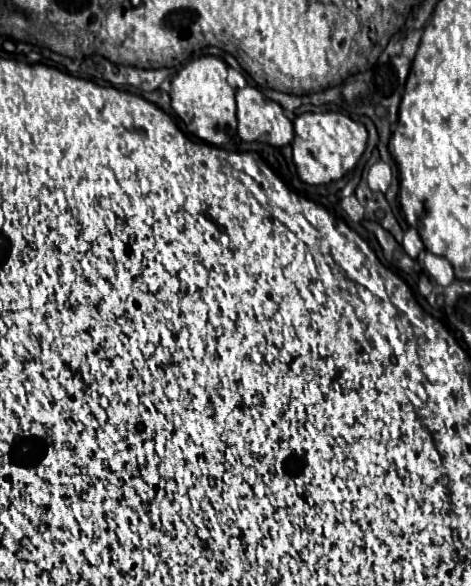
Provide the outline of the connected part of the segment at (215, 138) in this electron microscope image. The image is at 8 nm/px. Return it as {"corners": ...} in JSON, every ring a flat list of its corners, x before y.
{"corners":[[203,55,189,61,171,79,171,105,175,113,187,125,187,131,201,141,221,147,231,141,237,131,237,111,235,111,235,91,227,83,227,65,223,59,213,55]]}

